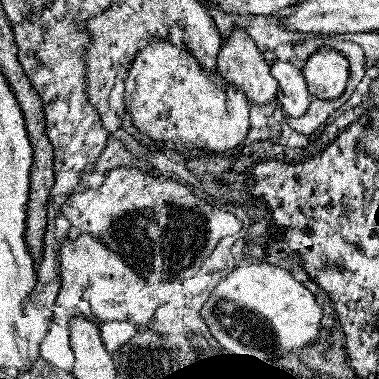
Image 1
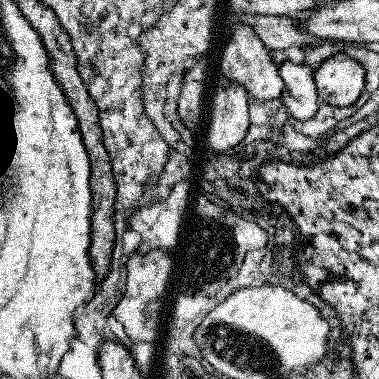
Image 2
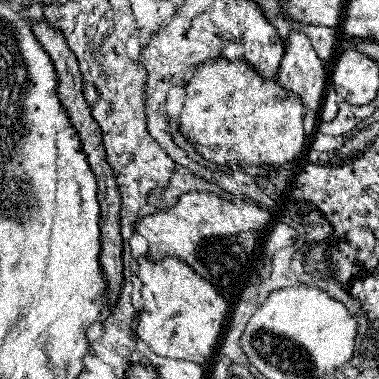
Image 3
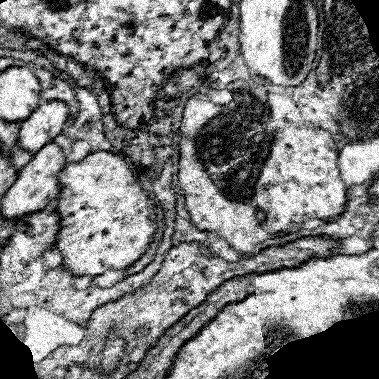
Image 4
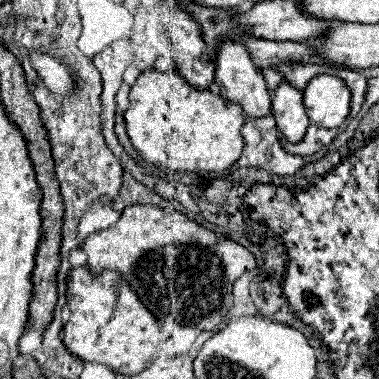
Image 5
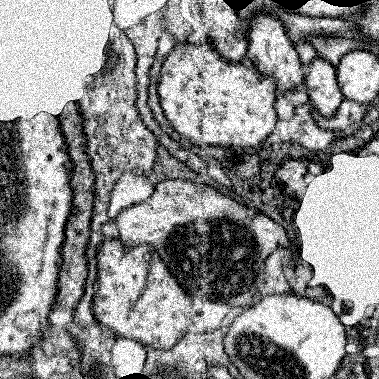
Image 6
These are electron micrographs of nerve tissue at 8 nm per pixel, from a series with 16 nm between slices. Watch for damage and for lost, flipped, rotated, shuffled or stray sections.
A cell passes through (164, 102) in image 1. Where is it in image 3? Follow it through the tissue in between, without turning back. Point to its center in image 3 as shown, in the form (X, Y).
(236, 118)

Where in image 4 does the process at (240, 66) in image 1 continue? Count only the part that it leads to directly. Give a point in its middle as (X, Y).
(35, 188)

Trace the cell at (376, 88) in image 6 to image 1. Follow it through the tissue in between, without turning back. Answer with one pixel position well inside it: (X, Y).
(327, 73)

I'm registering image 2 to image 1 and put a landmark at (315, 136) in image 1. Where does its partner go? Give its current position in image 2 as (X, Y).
(323, 142)

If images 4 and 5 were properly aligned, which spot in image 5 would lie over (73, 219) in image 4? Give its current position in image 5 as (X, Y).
(191, 100)

